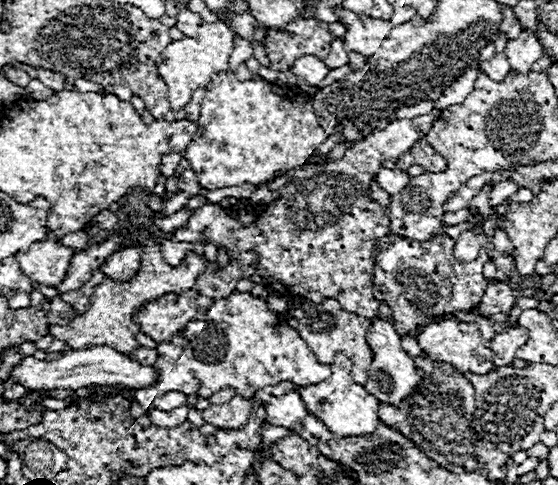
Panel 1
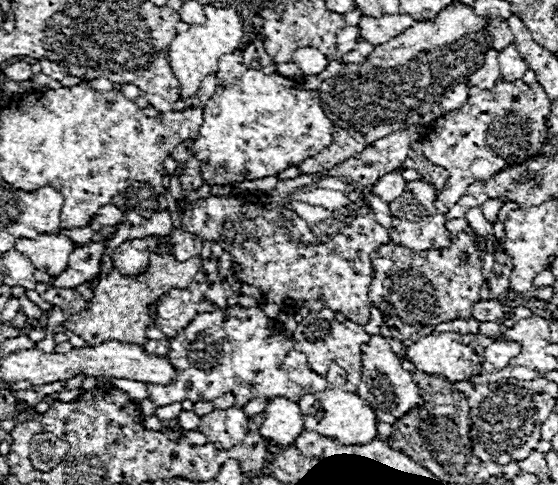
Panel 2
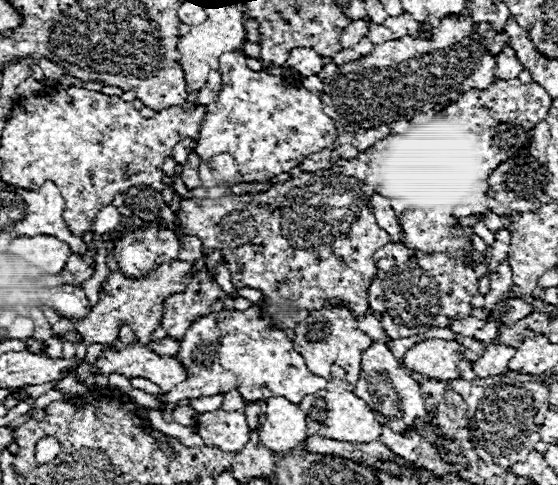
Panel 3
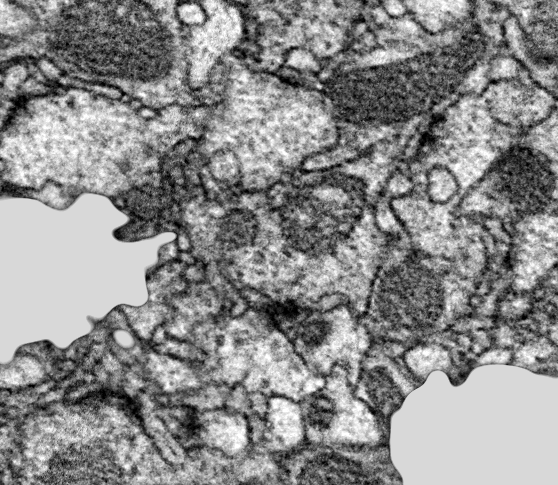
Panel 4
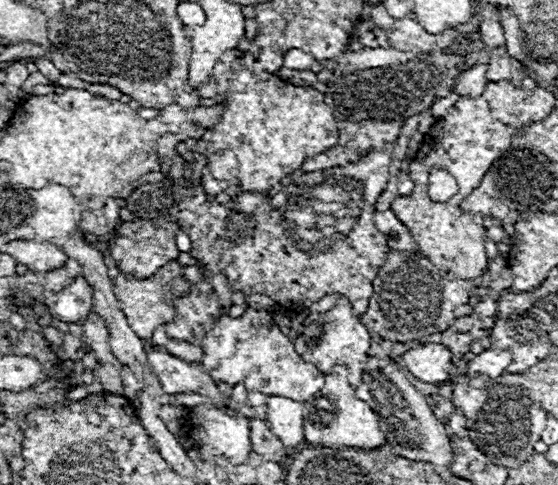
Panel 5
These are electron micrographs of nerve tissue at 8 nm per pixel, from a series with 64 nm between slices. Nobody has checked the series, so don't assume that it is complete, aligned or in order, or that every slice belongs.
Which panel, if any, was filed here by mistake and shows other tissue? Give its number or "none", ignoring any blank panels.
none

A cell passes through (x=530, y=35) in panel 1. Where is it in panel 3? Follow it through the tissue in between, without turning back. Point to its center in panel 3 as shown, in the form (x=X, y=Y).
(x=508, y=67)

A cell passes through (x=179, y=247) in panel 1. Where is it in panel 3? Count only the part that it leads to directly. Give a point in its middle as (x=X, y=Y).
(x=191, y=250)

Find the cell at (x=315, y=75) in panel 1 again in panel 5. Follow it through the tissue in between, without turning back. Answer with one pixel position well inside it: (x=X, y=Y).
(x=295, y=59)

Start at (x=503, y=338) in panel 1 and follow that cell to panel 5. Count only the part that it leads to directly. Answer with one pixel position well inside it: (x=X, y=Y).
(x=491, y=363)

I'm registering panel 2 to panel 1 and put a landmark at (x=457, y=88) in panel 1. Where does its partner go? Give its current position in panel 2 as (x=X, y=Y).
(x=452, y=97)

